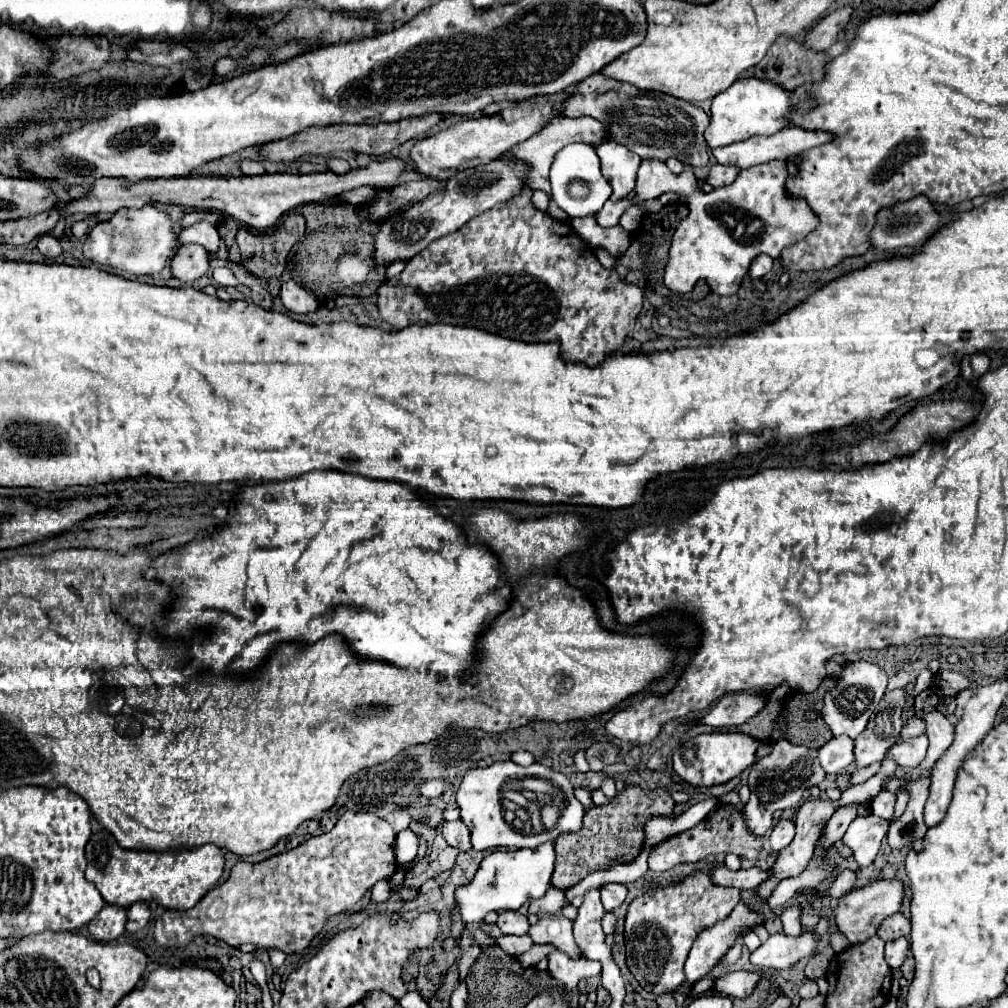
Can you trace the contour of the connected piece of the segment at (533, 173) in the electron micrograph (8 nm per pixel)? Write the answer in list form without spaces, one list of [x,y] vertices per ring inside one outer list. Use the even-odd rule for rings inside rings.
[[[579,117],[579,119],[551,119],[539,133],[531,135],[527,141],[513,145],[511,149],[507,149],[503,153],[503,157],[511,159],[511,161],[521,161],[525,163],[527,169],[527,177],[525,177],[525,185],[531,189],[541,189],[551,197],[551,185],[549,185],[549,167],[553,163],[553,157],[557,151],[561,151],[565,145],[571,143],[589,143],[589,145],[597,145],[603,141],[603,125],[599,125],[599,121],[595,121],[593,117]]]

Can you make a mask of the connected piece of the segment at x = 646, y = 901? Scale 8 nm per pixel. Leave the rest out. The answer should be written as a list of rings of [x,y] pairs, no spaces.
[[[697,871],[691,877],[685,877],[685,881],[679,883],[679,885],[649,889],[649,891],[645,891],[645,895],[637,897],[629,905],[629,911],[627,911],[627,917],[625,917],[625,947],[627,947],[629,971],[639,981],[639,985],[647,993],[653,993],[653,995],[675,991],[685,981],[683,965],[685,965],[687,953],[689,953],[695,937],[699,935],[699,931],[711,927],[715,921],[723,921],[731,913],[731,909],[739,903],[739,899],[741,899],[739,889],[717,887],[711,881],[709,871]]]

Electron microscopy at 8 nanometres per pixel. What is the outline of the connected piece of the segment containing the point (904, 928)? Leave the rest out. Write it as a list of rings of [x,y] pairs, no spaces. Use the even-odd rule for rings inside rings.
[[[895,913],[879,925],[877,935],[883,937],[883,941],[893,941],[897,937],[909,937],[909,931],[911,931],[909,919],[903,913]]]

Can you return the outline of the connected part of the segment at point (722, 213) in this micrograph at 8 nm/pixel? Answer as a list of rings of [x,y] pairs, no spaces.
[[[643,159],[637,173],[635,197],[607,201],[603,209],[595,215],[595,219],[601,227],[613,227],[619,223],[619,217],[627,205],[656,199],[665,191],[673,191],[681,197],[685,195],[689,215],[685,217],[685,221],[681,221],[673,235],[671,253],[663,277],[665,287],[675,293],[689,293],[699,279],[705,279],[709,281],[713,293],[735,295],[739,289],[739,281],[745,277],[751,261],[757,255],[765,253],[777,259],[783,247],[801,241],[819,223],[819,219],[809,211],[803,199],[787,197],[785,179],[787,163],[769,161],[767,165],[755,165],[747,171],[741,171],[737,179],[727,187],[703,193],[697,189],[697,179],[691,169],[675,175],[667,169],[663,161]]]

